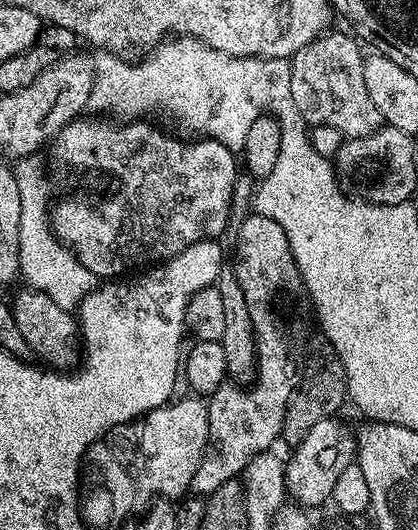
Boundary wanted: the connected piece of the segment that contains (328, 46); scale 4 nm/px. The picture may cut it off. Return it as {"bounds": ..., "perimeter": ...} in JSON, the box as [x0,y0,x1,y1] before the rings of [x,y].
{"bounds":[291,31,385,139],"perimeter":[[[327,31],[291,55],[292,100],[307,125],[336,128],[347,139],[370,136],[385,125],[364,83],[363,51],[355,37]]]}

